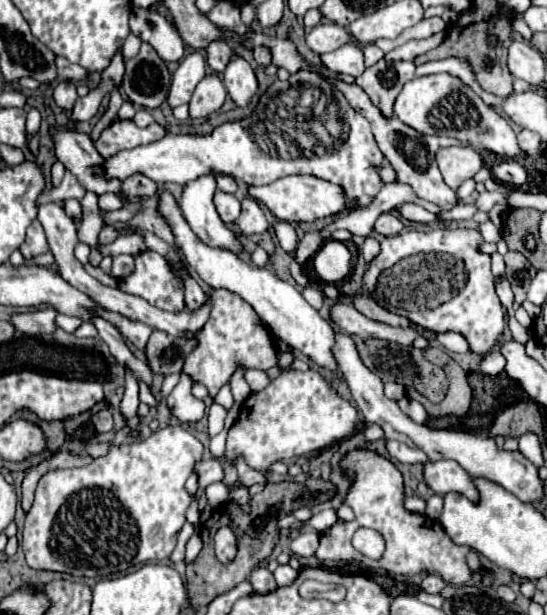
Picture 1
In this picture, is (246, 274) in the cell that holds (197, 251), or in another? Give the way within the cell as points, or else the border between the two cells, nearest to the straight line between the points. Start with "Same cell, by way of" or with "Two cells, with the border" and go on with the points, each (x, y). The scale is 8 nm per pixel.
Same cell, by way of (219, 270)

